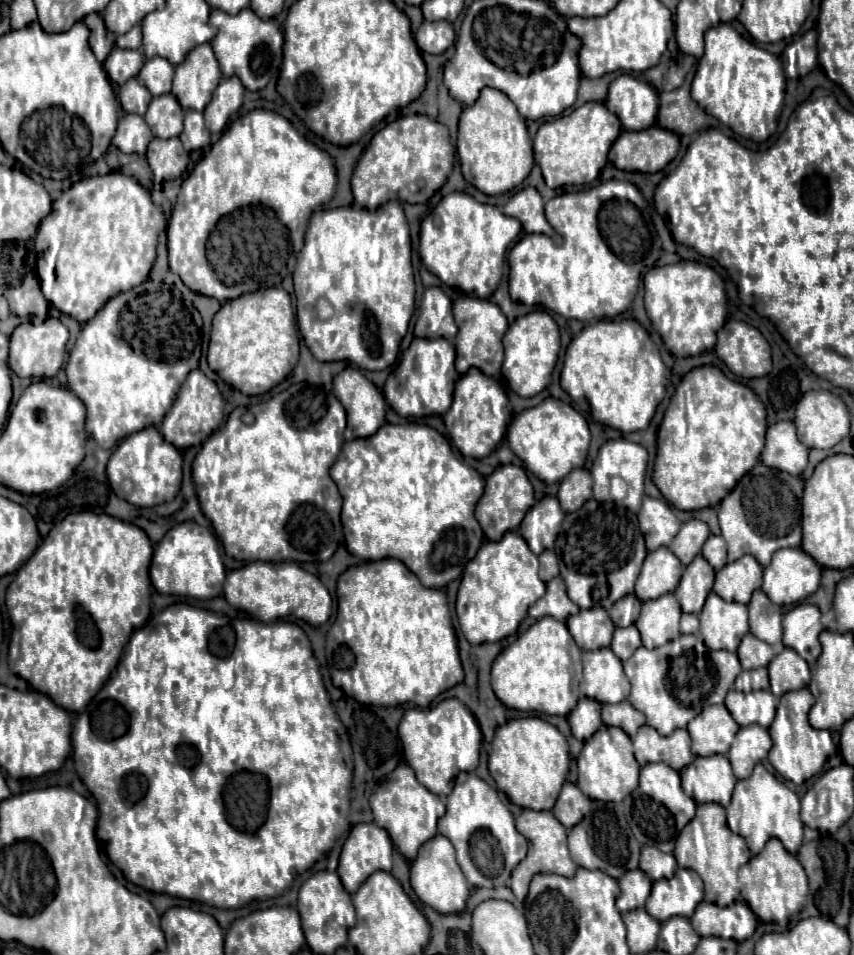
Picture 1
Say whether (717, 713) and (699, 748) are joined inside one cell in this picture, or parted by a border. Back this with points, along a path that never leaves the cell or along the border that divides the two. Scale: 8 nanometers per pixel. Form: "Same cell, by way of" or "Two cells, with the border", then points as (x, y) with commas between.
Same cell, by way of (705, 729)

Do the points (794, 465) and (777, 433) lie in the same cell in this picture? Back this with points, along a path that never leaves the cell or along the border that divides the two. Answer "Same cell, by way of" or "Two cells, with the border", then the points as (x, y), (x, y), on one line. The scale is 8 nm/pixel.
Same cell, by way of (788, 450)

